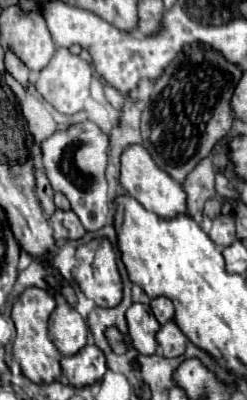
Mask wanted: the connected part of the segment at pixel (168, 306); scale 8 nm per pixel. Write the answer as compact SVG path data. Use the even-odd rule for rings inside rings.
M163 296L151 300L151 310L153 310L155 318L157 318L161 324L169 322L169 320L173 318L173 312L175 312L175 310L173 310L173 302L171 302L169 298L163 298Z

